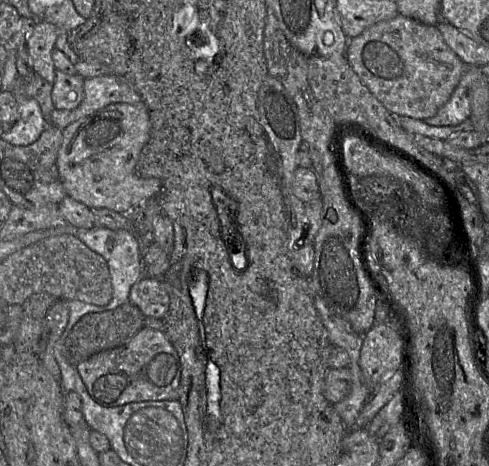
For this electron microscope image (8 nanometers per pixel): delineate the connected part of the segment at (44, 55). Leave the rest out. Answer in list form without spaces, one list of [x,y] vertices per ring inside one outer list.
[[[37,22],[27,38],[26,48],[33,66],[33,71],[50,83],[54,83],[56,67],[52,59],[52,51],[59,31],[49,22]]]

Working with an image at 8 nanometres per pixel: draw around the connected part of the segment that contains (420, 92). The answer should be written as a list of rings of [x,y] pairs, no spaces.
[[[400,14],[378,22],[357,37],[349,39],[345,55],[363,84],[392,115],[417,120],[433,117],[447,103],[467,69],[467,65],[445,43],[436,26],[425,25]]]

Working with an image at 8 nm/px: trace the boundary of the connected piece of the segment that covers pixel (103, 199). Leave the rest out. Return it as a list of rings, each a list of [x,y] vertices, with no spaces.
[[[140,101],[135,104],[128,103],[115,103],[110,104],[107,107],[79,119],[76,122],[71,123],[63,129],[63,140],[57,156],[57,168],[63,187],[69,197],[85,204],[90,209],[105,208],[110,209],[121,214],[128,214],[136,206],[140,205],[144,201],[156,197],[162,190],[162,182],[157,178],[141,178],[135,173],[135,166],[139,159],[140,153],[144,145],[148,142],[150,137],[151,122],[149,117],[149,111],[146,104]]]

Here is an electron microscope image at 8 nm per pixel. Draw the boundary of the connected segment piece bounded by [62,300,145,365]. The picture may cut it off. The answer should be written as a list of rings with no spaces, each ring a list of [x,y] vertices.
[[[129,300],[111,310],[86,314],[73,326],[64,343],[63,355],[70,364],[77,365],[94,354],[121,346],[144,327],[144,320],[144,314]]]

